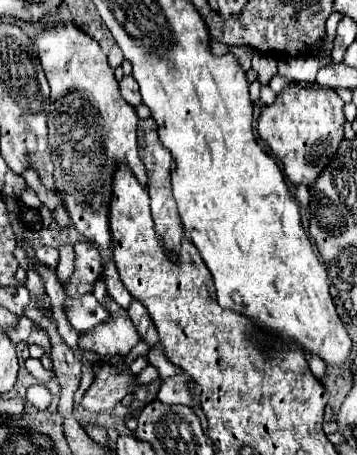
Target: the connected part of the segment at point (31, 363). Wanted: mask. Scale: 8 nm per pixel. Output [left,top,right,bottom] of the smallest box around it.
[26,358,50,382]

